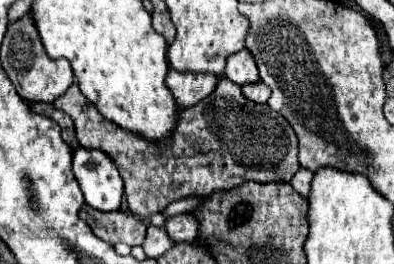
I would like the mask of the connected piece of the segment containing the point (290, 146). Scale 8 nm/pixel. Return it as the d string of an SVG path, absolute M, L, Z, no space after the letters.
M170 71L166 77L166 85L174 93L178 105L182 107L182 113L180 113L180 123L174 129L174 133L170 135L170 139L162 141L158 145L106 121L98 111L94 111L94 105L90 105L90 101L86 101L86 97L80 93L78 85L72 85L62 97L58 97L58 101L54 101L56 109L60 109L72 117L78 143L86 149L100 149L114 161L114 165L118 167L118 171L124 179L128 209L134 215L150 217L154 213L160 213L168 203L178 201L182 197L204 197L204 195L210 195L214 189L230 189L230 187L242 185L246 181L290 183L292 175L300 169L298 139L296 139L292 125L280 113L272 111L268 105L258 105L258 103L252 103L246 97L242 97L240 87L234 85L230 79L222 77L218 81L218 77L214 73Z

